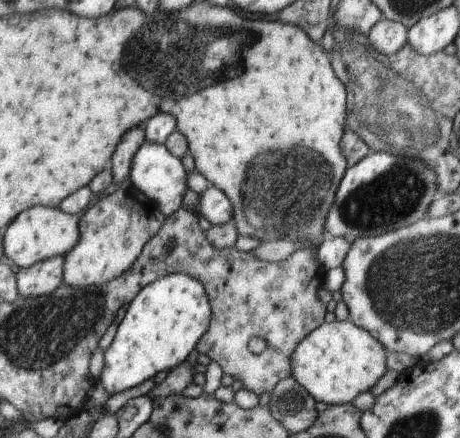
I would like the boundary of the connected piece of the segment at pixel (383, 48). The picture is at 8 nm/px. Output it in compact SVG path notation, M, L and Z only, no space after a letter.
M382 17L372 26L368 36L371 53L389 56L404 47L407 42L407 27L403 23Z

